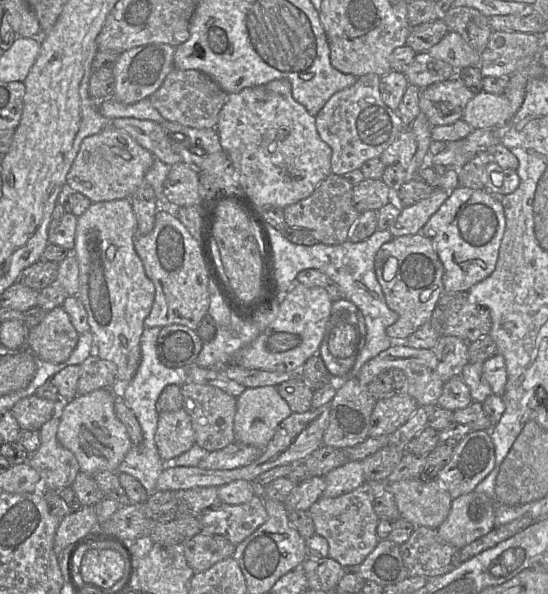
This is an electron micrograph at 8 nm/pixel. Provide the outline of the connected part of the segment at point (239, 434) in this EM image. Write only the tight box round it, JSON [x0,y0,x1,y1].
[234,386,291,451]

